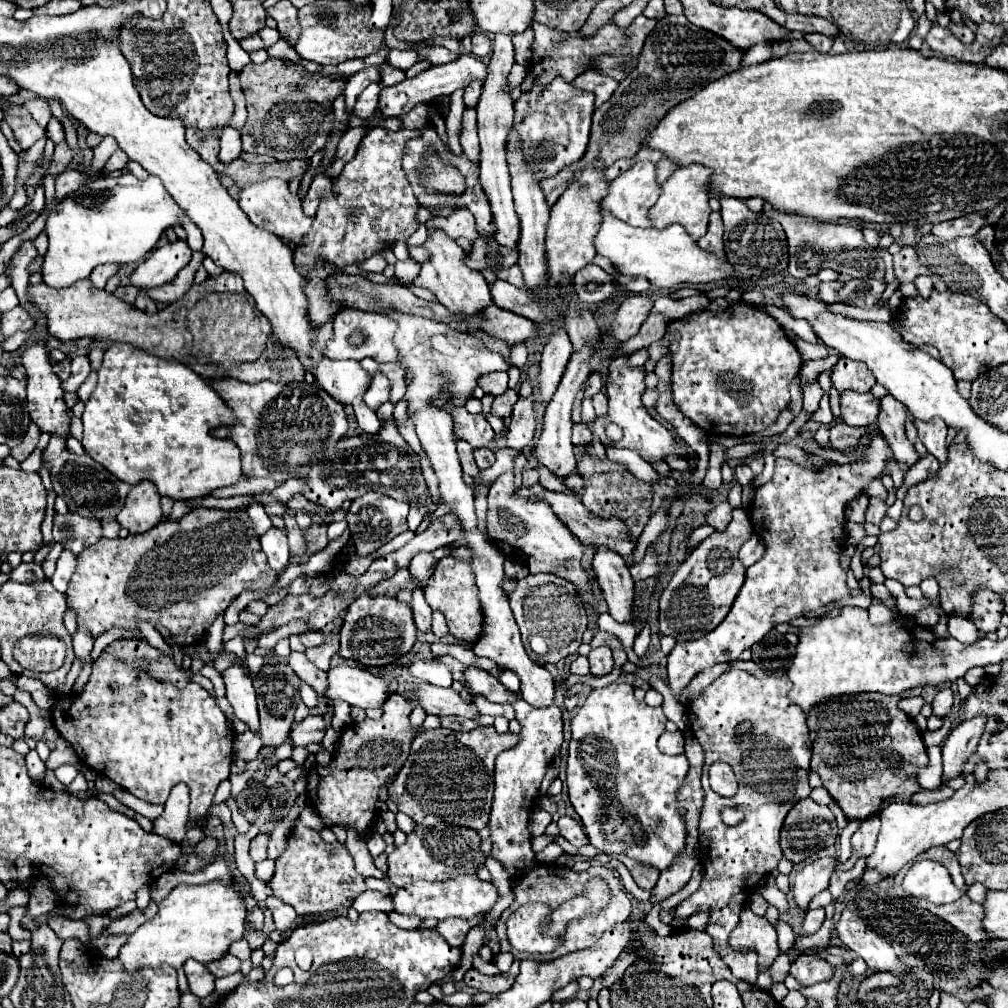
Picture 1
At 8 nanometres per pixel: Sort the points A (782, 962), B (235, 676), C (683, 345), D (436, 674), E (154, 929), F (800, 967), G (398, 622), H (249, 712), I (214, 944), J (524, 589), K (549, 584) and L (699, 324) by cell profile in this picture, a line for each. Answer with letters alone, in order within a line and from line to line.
A
B H
C L
D
E I
F
G
J K

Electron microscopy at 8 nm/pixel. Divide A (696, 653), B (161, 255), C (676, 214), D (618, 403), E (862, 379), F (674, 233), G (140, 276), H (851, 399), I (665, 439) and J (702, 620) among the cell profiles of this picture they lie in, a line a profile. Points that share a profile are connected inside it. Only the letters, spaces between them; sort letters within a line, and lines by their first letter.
A
B G
C
D I
E
F
H
J

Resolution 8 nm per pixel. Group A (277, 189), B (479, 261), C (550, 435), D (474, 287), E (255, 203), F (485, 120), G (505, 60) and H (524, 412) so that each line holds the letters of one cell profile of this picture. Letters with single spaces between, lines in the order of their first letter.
A E
B
C
D
F G
H

